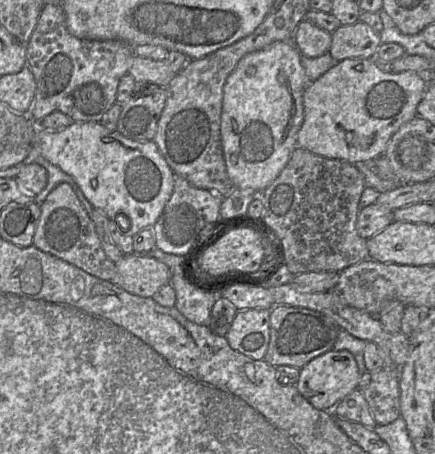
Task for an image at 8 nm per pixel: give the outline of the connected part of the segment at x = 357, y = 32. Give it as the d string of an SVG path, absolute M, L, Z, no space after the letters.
M361 21L351 25L340 25L331 34L332 41L328 53L335 62L344 59L375 59L376 52L382 44L380 33Z

